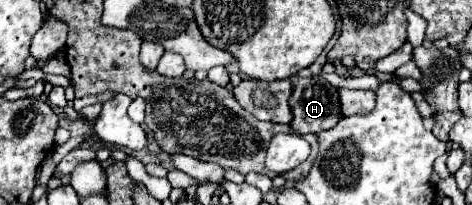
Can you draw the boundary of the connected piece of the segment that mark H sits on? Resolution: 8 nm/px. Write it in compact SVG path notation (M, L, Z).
M295 76L293 78L293 96L289 100L289 106L293 110L291 128L301 136L319 134L323 130L329 130L343 118L341 116L339 90L319 76Z

